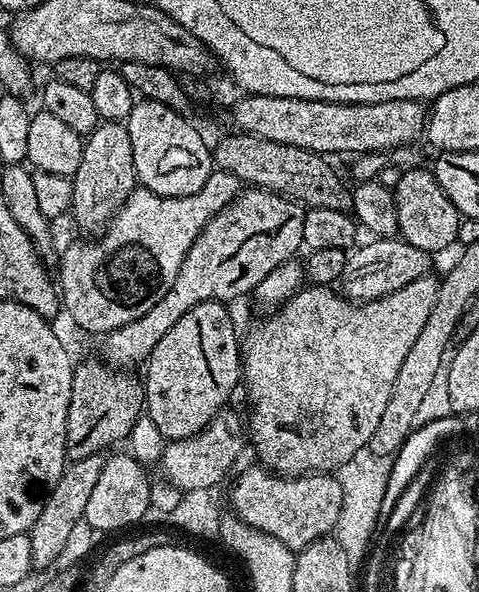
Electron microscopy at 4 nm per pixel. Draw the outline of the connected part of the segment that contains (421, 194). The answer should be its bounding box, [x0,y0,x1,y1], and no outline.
[393,167,460,253]

